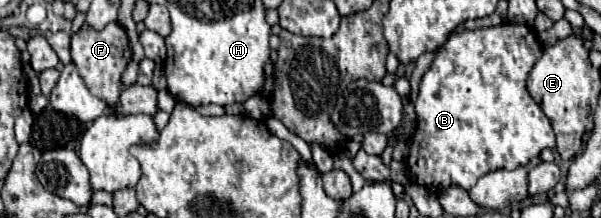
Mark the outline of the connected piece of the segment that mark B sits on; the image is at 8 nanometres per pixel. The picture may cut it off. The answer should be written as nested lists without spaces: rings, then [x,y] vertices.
[[[504,23],[498,27],[452,31],[450,37],[438,47],[436,59],[424,73],[420,83],[420,95],[416,101],[418,131],[410,145],[410,157],[406,159],[412,181],[426,189],[438,189],[458,185],[470,189],[482,175],[498,169],[516,169],[528,165],[542,149],[554,149],[554,131],[540,105],[526,91],[526,77],[534,63],[542,55],[542,45],[536,39],[534,29],[526,25]]]

